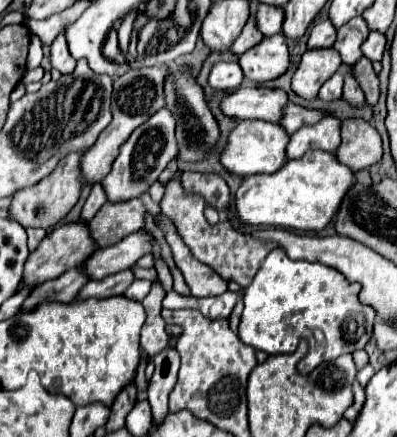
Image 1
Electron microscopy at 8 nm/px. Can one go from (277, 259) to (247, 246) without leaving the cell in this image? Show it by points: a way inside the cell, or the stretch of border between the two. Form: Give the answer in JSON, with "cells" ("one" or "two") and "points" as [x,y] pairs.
{"cells":"two","points":[[244,288],[251,284],[267,255],[273,249],[278,248],[278,246]]}

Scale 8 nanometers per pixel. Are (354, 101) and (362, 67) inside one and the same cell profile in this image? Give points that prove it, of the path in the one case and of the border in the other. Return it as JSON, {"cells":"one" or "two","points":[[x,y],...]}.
{"cells":"two","points":[[352,66],[351,75],[353,75],[355,81],[357,81],[357,84],[359,84],[359,87],[363,90],[366,103]]}

